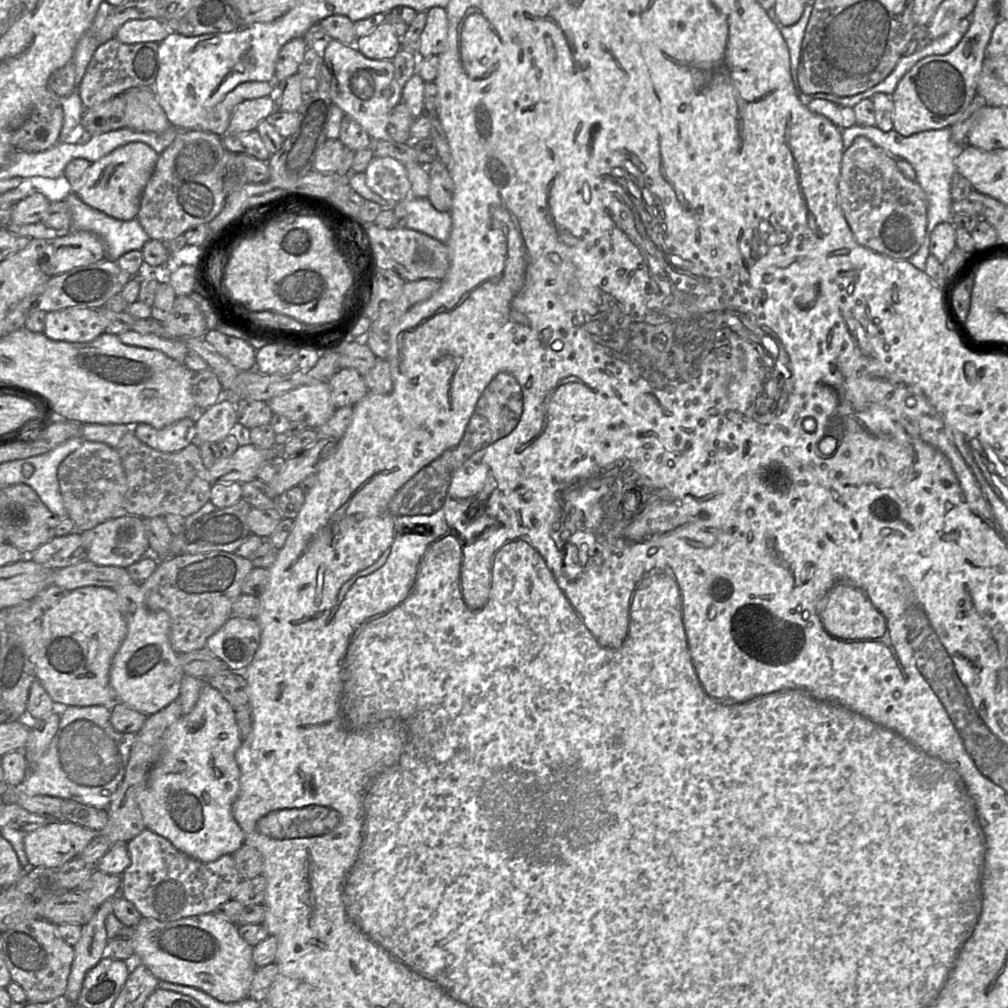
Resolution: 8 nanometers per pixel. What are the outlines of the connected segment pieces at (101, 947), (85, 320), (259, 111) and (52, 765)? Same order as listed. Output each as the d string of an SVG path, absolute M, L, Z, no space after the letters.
M114 898L104 901L94 916L82 926L81 937L74 946L74 959L64 994L71 1004L75 1004L80 995L87 972L107 955L105 920L113 911L113 901Z
M69 307L46 314L43 333L55 341L86 343L106 332L106 320L97 309Z
M265 96L245 100L233 109L227 133L248 133L275 110L275 100Z
M67 706L46 752L35 764L30 765L28 775L22 783L22 790L28 796L47 795L107 809L124 777L135 738L134 733L120 733L113 728L111 706Z

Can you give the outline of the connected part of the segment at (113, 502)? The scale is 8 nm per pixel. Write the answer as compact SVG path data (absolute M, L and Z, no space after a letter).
M84 440L78 449L60 463L57 477L67 517L74 522L75 530L88 531L113 517L127 514L123 511L127 491L126 474L115 448Z

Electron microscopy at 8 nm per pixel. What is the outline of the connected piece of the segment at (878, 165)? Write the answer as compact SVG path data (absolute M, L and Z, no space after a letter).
M864 136L857 137L843 153L838 197L860 245L895 260L908 260L922 245L927 228L925 192L901 173L896 158Z

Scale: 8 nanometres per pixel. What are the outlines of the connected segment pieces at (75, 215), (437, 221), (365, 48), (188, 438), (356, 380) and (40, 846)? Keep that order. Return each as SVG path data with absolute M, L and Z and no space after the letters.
M70 193L65 202L70 210L72 230L89 231L99 237L108 259L117 261L129 251L141 250L150 240L137 219L117 220L85 204L76 193Z
M408 197L399 202L407 211L406 228L427 234L443 243L450 238L452 217L450 212L440 212L434 208L428 197Z
M383 22L358 37L355 47L367 58L392 61L401 48L401 38L390 24Z
M195 416L183 418L161 429L139 423L132 430L141 442L155 450L177 452L195 442Z
M354 368L339 369L328 383L336 408L354 406L368 392L364 376Z
M49 820L24 836L24 851L29 866L58 869L79 856L99 833L71 822Z

